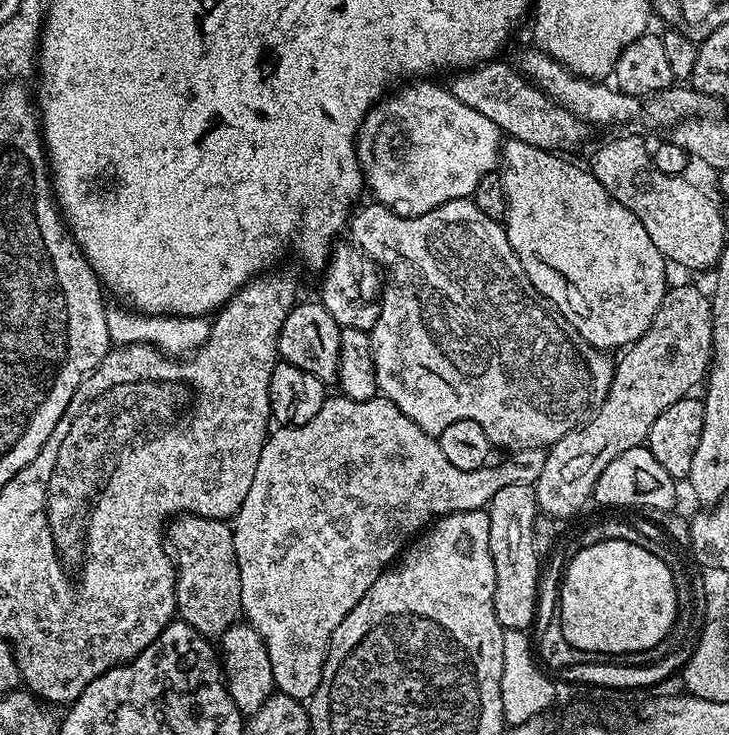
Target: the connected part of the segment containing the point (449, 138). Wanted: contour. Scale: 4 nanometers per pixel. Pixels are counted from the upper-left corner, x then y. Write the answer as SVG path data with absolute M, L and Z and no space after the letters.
M420 78L397 87L373 104L360 121L358 155L367 191L376 195L373 196L375 203L385 204L402 216L418 216L451 200L469 199L478 182L493 175L502 160L500 128L494 126L490 118L478 114L478 110L470 110L466 102L458 102L447 87L439 88L432 82L431 79Z

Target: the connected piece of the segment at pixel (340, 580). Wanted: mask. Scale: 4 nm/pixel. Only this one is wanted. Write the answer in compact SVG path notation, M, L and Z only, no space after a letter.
M336 394L333 400L332 397L325 399L322 410L318 410L318 414L310 418L310 422L293 428L277 427L262 446L262 458L258 458L254 482L250 482L246 502L242 502L242 506L236 511L234 523L231 525L234 534L234 554L238 554L238 570L242 574L242 612L247 623L251 624L264 640L266 650L270 654L270 664L276 682L275 691L301 702L311 700L322 682L322 670L328 657L328 647L334 630L338 630L342 618L346 618L346 614L350 614L350 610L358 606L366 590L374 586L377 578L403 553L406 545L417 533L427 529L441 516L449 516L455 512L487 509L494 494L498 494L502 486L535 485L536 480L542 474L542 469L546 466L547 451L543 448L525 448L521 456L524 456L521 460L504 460L501 464L494 465L493 463L491 466L478 470L458 470L458 466L450 466L446 454L442 454L442 446L437 437L426 434L426 430L422 430L422 426L406 418L406 414L402 414L402 410L394 406L394 402L385 400L379 394L366 402L358 402L346 395Z

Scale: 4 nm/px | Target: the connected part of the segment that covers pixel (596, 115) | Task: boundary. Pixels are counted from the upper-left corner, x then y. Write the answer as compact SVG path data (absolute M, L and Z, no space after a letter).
M529 46L520 56L519 71L528 77L531 83L541 88L547 96L556 100L566 110L584 121L596 124L628 124L636 120L644 112L645 101L638 96L631 96L621 92L619 88L608 82L587 80L574 74L566 66L562 66L550 54L540 51L535 46Z

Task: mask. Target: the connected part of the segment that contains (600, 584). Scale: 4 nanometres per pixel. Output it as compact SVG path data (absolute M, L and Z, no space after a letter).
M610 540L598 542L597 545L581 547L581 552L576 557L572 556L567 561L564 569L563 583L560 586L560 597L558 607L558 621L560 629L563 632L563 641L572 643L578 650L590 651L595 654L603 654L608 658L617 658L620 655L626 654L628 651L646 651L651 647L656 647L663 639L669 638L673 631L673 624L676 621L677 606L676 606L676 577L672 576L671 570L667 568L664 558L655 556L650 550L644 549L640 545L635 545L634 542L622 540Z

